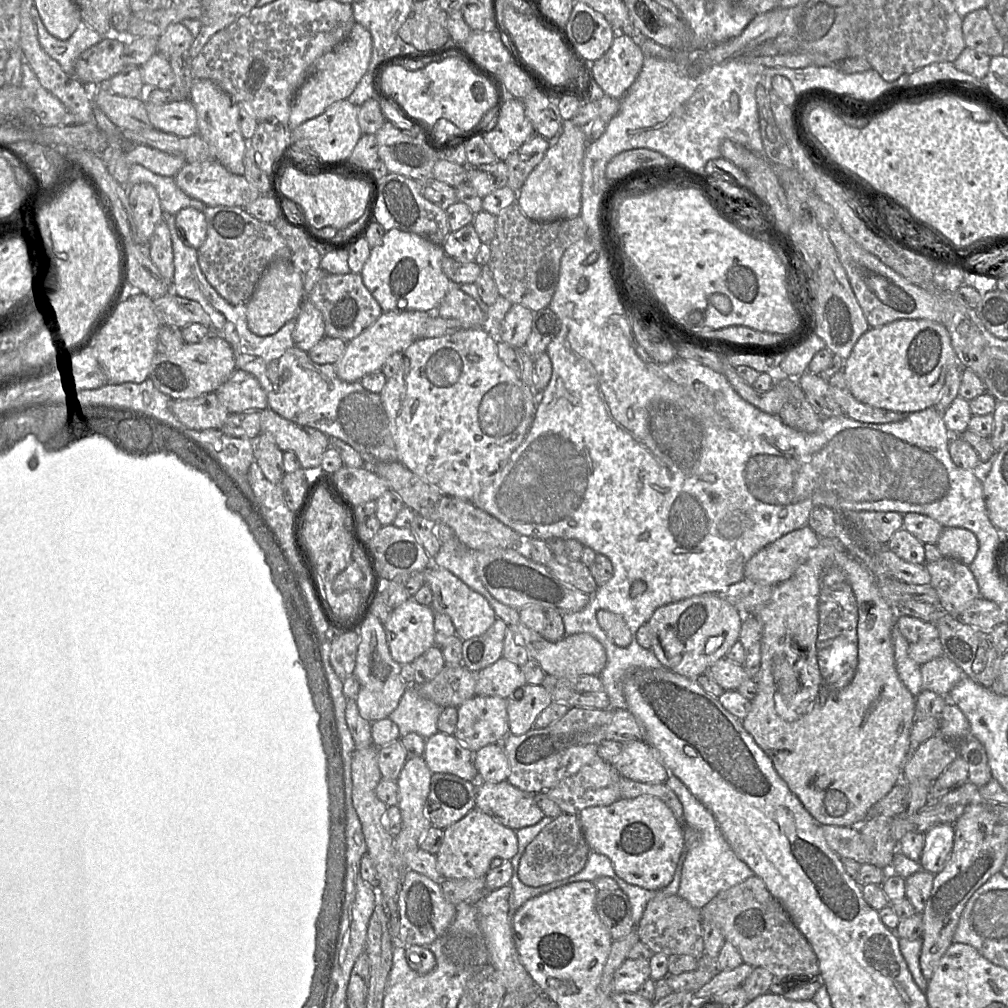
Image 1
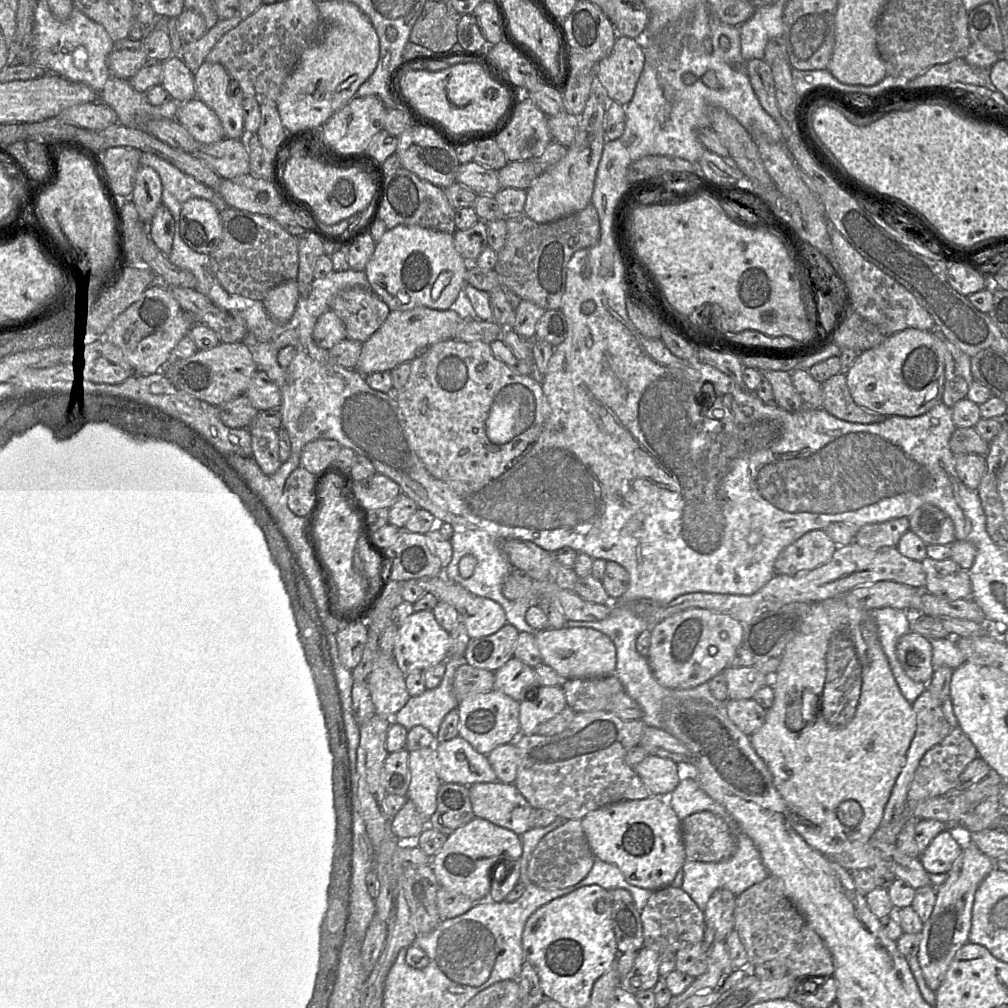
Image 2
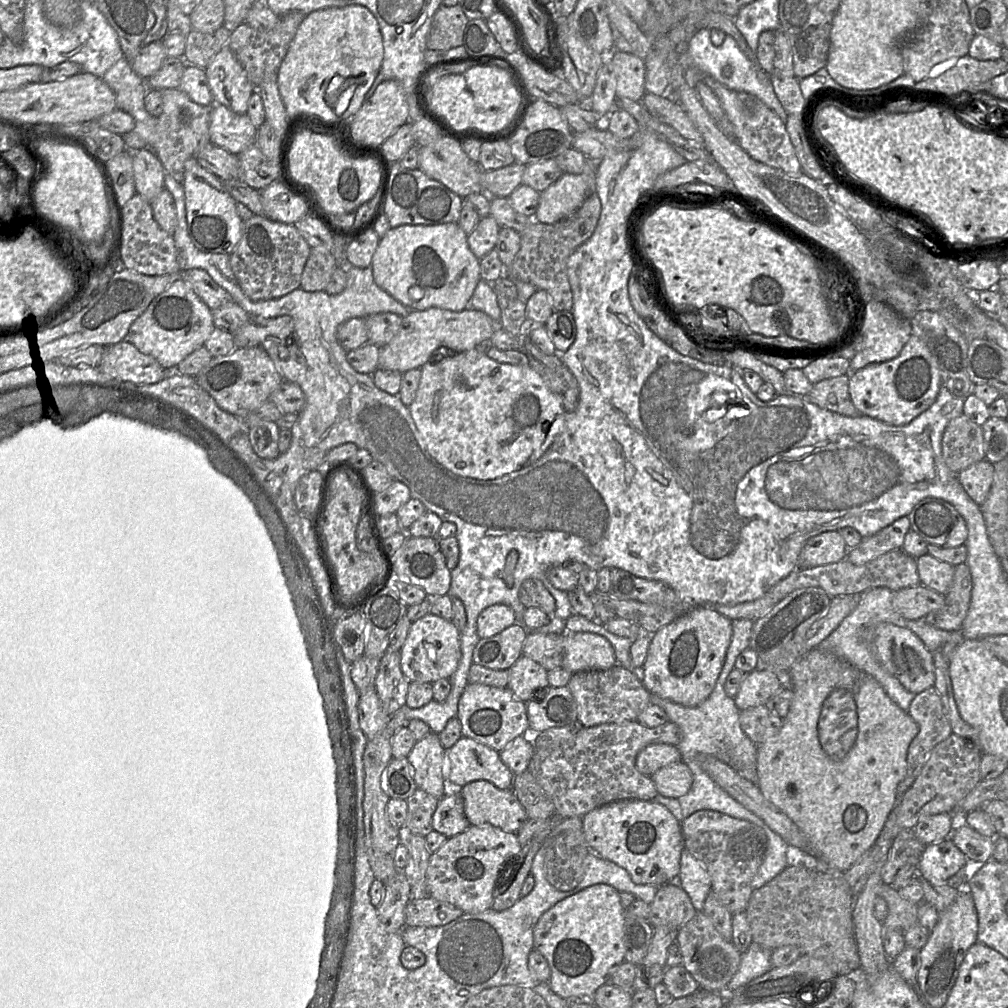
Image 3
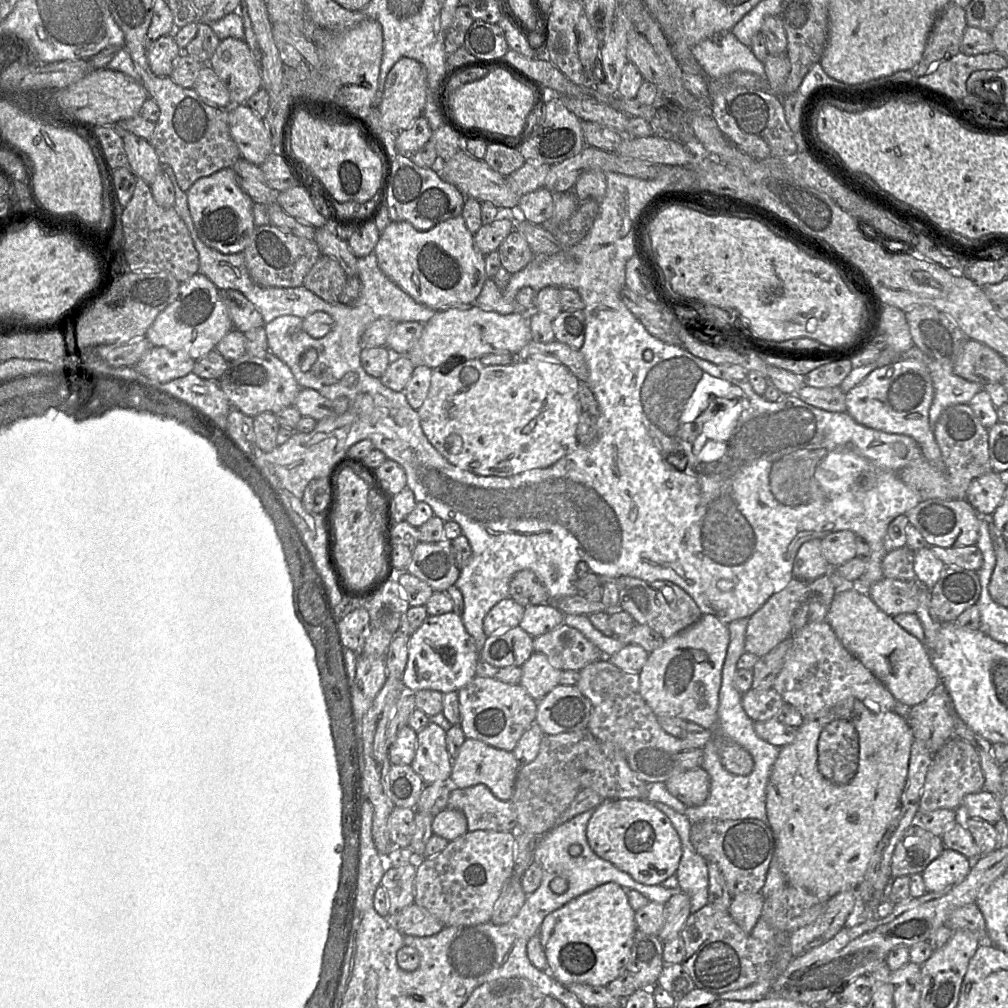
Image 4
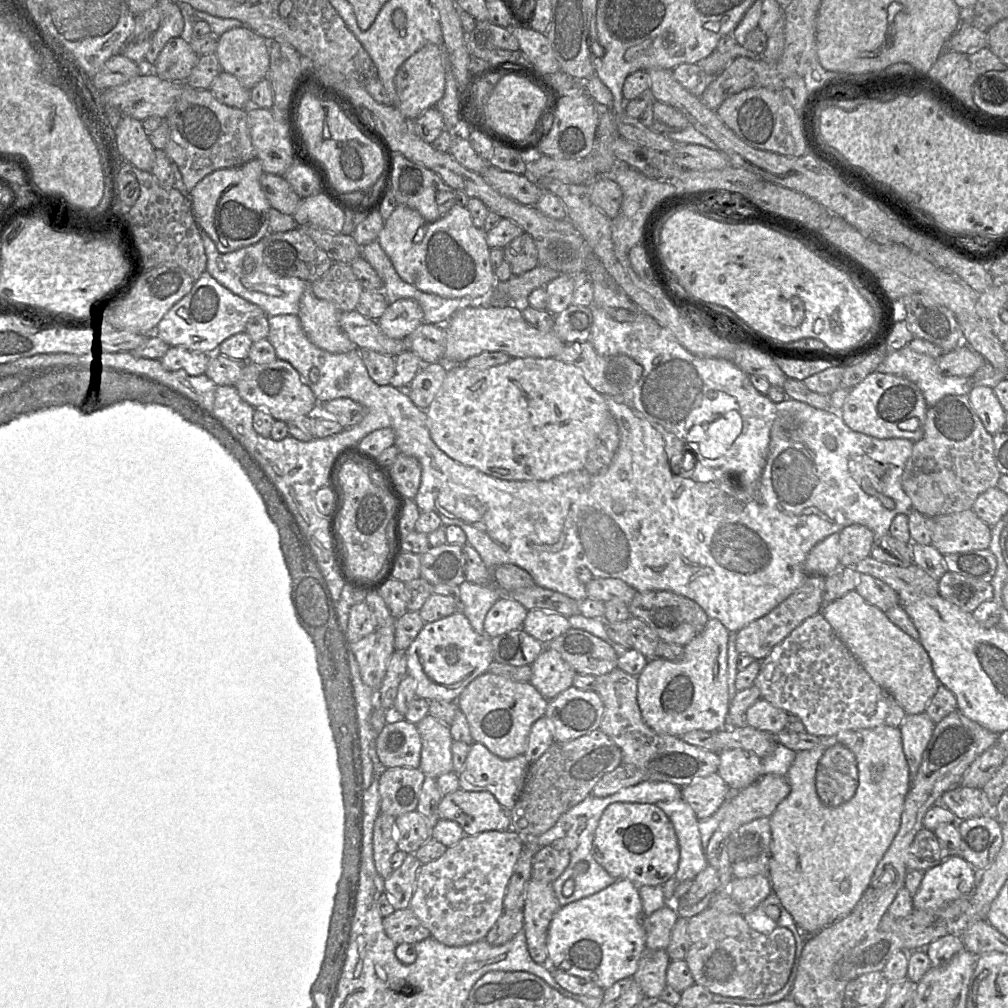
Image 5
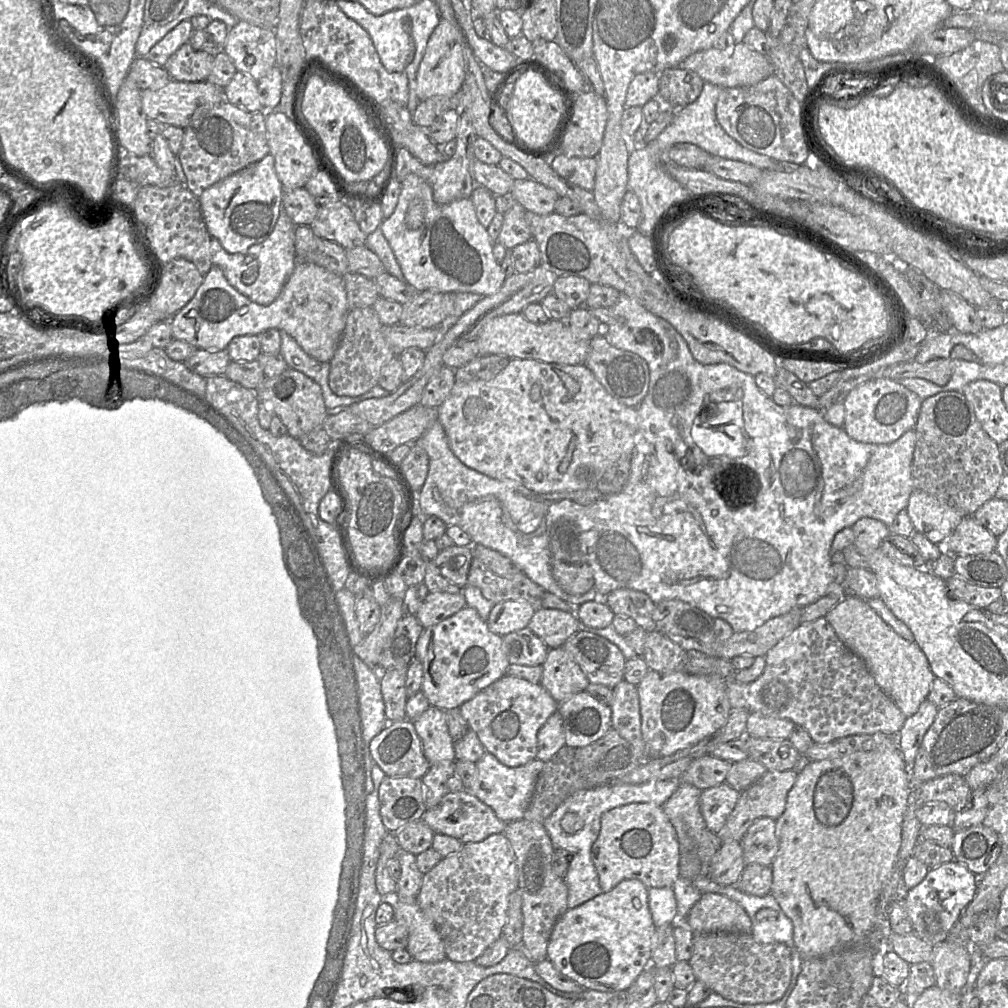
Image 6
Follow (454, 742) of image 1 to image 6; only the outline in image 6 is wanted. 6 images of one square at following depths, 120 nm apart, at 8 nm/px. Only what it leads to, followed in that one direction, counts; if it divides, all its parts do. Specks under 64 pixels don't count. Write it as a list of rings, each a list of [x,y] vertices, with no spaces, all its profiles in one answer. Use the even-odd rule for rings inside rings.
[[[485,752],[476,763],[477,776],[473,785],[464,789],[490,807],[505,823],[522,820],[531,801],[537,778],[545,762],[534,759],[519,767],[503,765],[494,755]]]

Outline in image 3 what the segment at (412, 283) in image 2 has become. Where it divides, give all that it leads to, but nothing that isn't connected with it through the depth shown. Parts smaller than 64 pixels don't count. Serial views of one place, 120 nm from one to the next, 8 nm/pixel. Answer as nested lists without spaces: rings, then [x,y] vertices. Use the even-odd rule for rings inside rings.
[[[459,223],[436,225],[405,224],[390,228],[380,239],[371,263],[375,283],[394,299],[412,310],[440,308],[461,311],[472,308],[470,300],[481,279],[480,259],[470,250],[467,234]]]

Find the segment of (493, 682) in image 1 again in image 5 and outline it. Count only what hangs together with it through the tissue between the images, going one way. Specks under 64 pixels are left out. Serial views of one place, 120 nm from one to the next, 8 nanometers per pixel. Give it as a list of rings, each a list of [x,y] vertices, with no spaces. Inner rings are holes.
[[[544,648],[530,666],[532,675],[529,683],[548,701],[573,686],[576,671],[555,650]]]

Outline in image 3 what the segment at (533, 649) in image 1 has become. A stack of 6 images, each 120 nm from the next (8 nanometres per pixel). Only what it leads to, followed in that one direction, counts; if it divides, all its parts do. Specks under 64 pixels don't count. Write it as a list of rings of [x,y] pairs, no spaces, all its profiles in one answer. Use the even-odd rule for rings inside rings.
[[[564,632],[562,668],[576,673],[605,670],[617,664],[611,643],[591,632]]]

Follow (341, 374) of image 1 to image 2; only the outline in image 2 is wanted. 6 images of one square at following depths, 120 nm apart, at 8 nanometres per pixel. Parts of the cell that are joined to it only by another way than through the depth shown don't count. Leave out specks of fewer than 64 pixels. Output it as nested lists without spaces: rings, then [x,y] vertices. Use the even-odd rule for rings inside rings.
[[[425,306],[410,310],[391,311],[383,324],[362,343],[361,353],[355,367],[363,375],[390,371],[403,362],[410,362],[429,346],[453,339],[460,331],[464,319],[455,310],[437,310]]]

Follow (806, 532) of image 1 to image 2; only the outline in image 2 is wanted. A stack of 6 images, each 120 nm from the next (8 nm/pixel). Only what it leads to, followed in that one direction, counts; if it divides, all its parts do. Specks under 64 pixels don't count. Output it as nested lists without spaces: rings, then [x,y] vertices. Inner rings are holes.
[[[823,529],[809,531],[779,554],[774,563],[775,573],[795,576],[808,572],[828,562],[836,548]]]

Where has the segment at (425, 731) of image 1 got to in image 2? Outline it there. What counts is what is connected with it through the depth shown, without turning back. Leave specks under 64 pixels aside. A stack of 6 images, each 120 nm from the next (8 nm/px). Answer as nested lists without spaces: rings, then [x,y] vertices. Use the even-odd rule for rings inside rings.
[[[449,656],[445,661],[445,674],[441,683],[418,696],[410,696],[392,720],[408,731],[414,726],[423,726],[436,737],[444,717],[457,709],[459,702],[453,691],[453,680],[456,670],[463,663],[464,656]]]

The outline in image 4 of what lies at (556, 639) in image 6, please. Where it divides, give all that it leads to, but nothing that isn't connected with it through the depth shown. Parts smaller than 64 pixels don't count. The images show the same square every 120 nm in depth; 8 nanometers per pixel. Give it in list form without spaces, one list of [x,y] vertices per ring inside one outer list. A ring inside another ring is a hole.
[[[551,604],[526,606],[519,626],[535,638],[562,625],[565,615]]]

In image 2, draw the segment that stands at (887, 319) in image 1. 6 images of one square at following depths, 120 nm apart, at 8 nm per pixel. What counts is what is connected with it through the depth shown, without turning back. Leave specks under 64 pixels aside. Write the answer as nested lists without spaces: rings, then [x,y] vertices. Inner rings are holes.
[[[830,224],[829,235],[839,265],[839,271],[843,275],[850,293],[851,306],[863,320],[875,325],[883,336],[890,336],[908,328],[922,331],[935,329],[932,317],[919,304],[913,294],[874,264],[867,261]]]

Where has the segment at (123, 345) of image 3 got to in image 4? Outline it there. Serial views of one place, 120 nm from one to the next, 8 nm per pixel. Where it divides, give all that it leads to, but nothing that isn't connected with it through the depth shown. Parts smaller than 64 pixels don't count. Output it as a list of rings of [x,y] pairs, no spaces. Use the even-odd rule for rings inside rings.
[[[152,346],[135,364],[136,369],[160,382],[185,376],[193,371],[195,360],[182,353],[174,353],[165,347]]]

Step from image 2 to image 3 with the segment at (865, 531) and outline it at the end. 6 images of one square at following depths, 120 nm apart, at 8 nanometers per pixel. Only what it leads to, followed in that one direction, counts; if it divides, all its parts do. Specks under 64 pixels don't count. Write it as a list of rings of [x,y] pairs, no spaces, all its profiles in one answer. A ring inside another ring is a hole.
[[[900,517],[874,535],[862,538],[856,547],[849,549],[846,559],[854,565],[863,565],[891,550],[901,549],[909,530],[909,518]]]

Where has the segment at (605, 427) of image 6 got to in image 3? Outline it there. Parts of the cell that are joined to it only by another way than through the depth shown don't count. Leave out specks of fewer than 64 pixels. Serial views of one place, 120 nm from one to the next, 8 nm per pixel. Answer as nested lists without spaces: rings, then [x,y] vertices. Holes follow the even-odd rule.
[[[441,347],[432,358],[421,367],[421,378],[413,402],[408,406],[417,430],[426,445],[429,454],[446,469],[463,477],[480,481],[494,480],[501,476],[513,473],[522,466],[538,459],[554,442],[562,431],[565,413],[562,399],[553,393],[543,378],[528,366],[517,366],[509,363],[500,363],[489,358],[483,348],[474,348],[456,353],[452,349]]]

